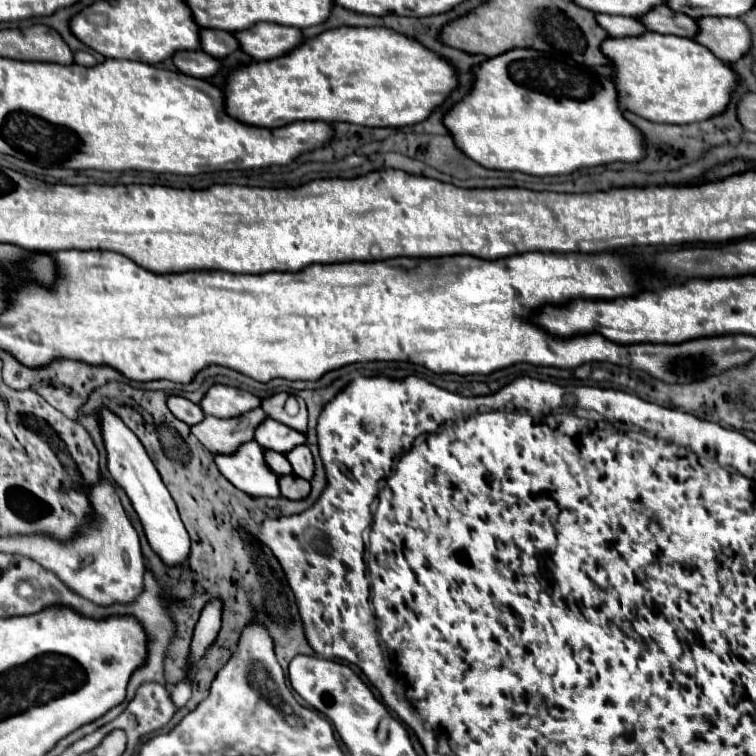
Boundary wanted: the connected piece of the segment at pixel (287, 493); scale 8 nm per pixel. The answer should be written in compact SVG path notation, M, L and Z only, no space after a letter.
M280 475L280 493L286 499L304 499L310 493L310 481L298 477L298 475Z

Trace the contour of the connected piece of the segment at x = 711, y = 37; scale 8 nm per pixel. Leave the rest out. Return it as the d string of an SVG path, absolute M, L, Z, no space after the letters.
M700 17L696 41L710 47L714 55L728 63L736 63L752 49L752 33L742 19Z

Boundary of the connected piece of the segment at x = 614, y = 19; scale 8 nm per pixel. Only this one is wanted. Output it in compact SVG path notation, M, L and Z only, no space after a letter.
M596 15L596 21L610 33L610 37L638 37L646 33L646 27L638 19L626 19L620 15Z

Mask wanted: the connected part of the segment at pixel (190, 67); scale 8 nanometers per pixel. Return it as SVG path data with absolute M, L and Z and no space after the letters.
M198 49L196 51L178 51L174 55L174 63L178 71L192 75L192 77L202 77L202 79L210 79L222 69L222 63L218 59L210 59L210 55Z

